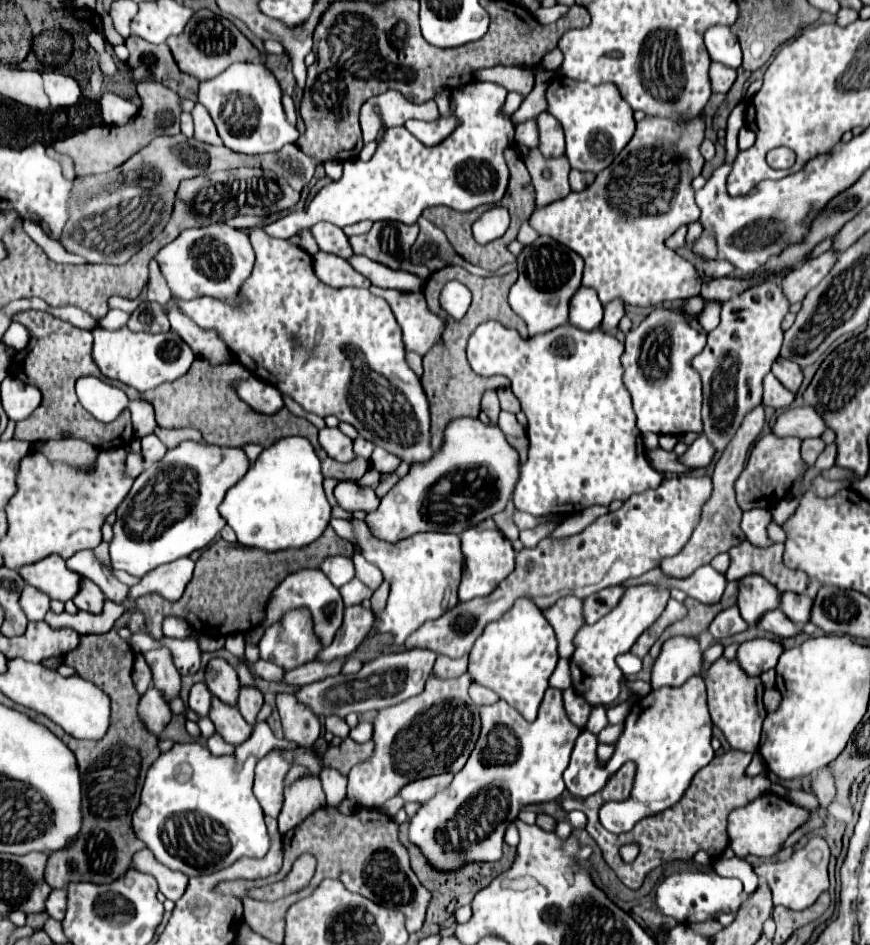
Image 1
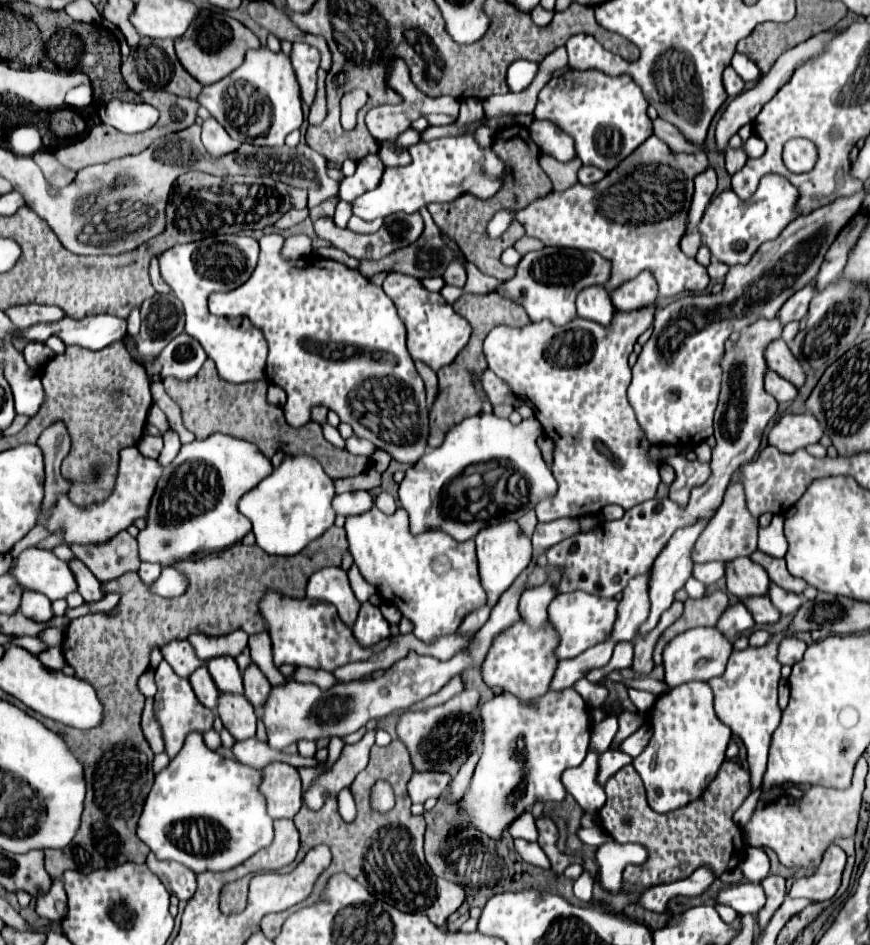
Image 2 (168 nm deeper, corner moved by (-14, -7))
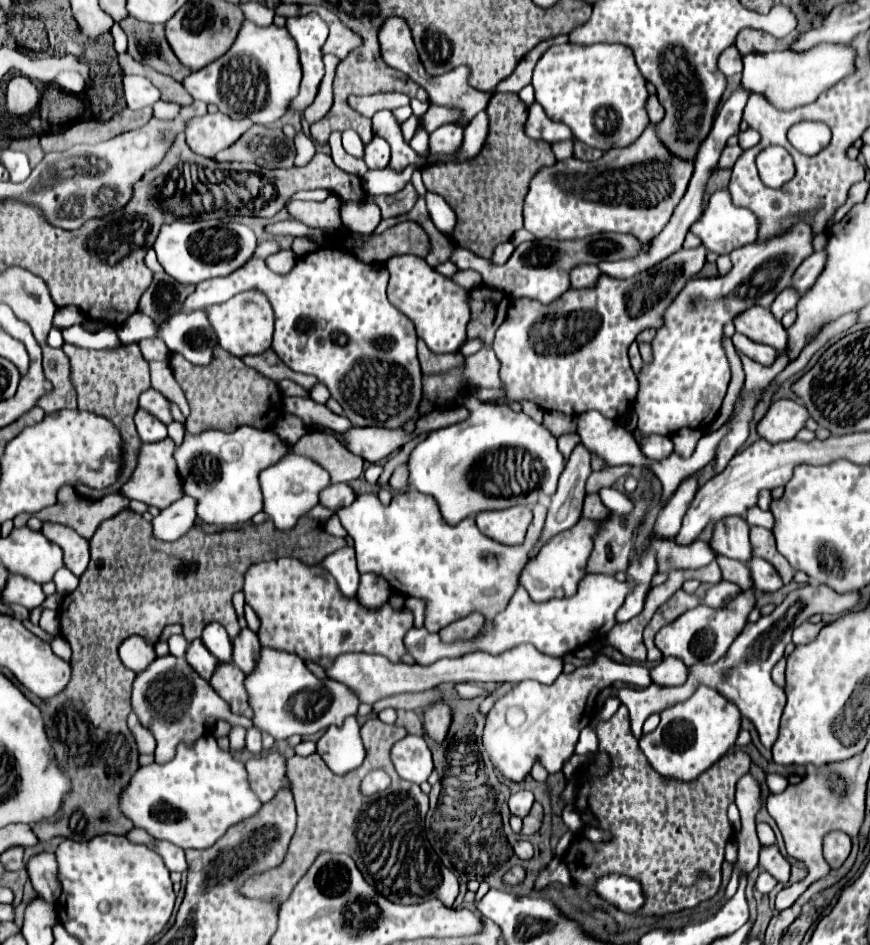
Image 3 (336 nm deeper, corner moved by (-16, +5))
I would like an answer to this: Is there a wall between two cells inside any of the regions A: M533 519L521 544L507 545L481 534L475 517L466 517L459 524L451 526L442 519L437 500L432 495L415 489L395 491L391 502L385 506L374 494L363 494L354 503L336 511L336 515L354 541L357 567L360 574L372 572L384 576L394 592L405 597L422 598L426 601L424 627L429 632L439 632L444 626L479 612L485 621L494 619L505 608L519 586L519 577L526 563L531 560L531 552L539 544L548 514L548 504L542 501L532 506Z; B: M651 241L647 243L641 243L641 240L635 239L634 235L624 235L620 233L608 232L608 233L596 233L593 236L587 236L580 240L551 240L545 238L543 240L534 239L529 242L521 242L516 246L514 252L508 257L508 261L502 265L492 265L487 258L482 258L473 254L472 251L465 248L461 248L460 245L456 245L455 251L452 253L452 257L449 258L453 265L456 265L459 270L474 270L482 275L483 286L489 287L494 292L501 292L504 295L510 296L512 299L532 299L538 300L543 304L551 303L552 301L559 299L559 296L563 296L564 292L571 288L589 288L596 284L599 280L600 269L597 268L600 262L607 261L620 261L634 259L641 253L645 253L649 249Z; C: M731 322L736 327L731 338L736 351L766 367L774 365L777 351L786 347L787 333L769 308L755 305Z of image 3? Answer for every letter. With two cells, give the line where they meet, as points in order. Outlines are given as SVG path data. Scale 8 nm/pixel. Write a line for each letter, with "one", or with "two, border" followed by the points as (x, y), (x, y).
A: one
B: two, border (596, 265), (593, 263), (578, 263), (569, 272), (569, 283), (571, 286)
C: two, border (736, 332), (743, 333), (753, 341), (767, 343), (777, 350)

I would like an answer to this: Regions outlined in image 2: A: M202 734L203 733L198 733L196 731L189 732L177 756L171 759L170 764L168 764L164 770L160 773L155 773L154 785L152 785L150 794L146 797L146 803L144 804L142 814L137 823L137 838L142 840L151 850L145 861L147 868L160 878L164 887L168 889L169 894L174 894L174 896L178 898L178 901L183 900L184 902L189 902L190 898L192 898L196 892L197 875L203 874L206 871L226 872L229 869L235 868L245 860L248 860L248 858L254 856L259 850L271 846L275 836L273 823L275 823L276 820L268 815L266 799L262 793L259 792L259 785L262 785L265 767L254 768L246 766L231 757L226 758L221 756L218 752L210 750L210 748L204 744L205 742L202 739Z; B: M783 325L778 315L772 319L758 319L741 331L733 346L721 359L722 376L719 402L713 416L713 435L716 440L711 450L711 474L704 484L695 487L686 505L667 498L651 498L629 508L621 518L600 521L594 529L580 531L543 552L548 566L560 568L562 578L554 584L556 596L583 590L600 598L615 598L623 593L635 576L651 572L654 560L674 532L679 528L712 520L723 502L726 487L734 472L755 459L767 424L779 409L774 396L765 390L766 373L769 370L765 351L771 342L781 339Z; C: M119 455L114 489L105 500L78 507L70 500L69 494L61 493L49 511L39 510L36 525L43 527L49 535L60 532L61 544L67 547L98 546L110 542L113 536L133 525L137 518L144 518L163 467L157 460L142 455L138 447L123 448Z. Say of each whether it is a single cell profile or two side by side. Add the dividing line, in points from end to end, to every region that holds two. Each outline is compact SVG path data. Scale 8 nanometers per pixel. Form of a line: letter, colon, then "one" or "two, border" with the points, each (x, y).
A: two, border (151, 850), (159, 859), (178, 861), (189, 867), (196, 875)
B: one
C: one

